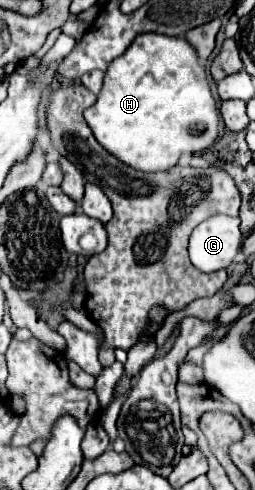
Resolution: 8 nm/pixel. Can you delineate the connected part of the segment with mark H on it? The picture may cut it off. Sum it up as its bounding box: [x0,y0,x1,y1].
[85,32,219,172]

